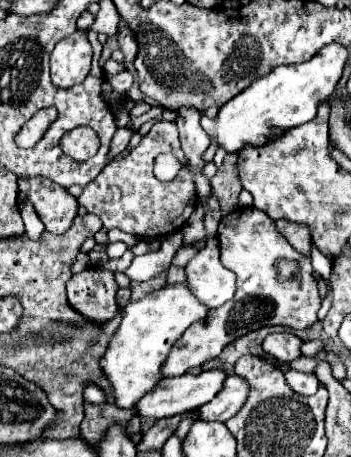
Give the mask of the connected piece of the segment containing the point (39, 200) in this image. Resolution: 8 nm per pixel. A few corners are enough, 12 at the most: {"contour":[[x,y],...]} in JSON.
{"contour":[[43,176],[17,178],[45,230],[63,234],[77,200]]}

